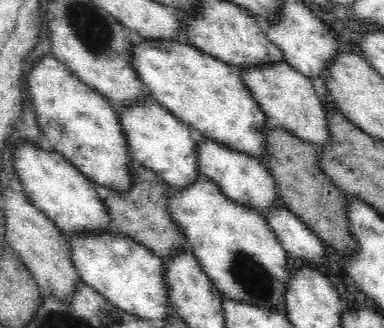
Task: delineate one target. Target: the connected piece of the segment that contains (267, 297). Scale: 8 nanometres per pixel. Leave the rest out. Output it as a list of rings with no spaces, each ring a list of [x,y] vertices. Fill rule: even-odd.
[[[204,175],[186,189],[170,187],[167,211],[183,230],[197,263],[224,298],[284,312],[288,256],[264,216],[224,196]]]

